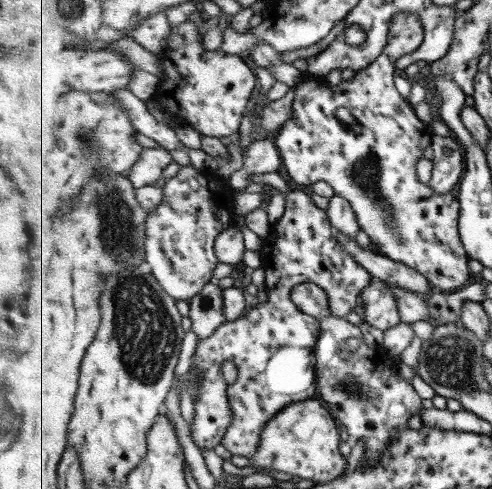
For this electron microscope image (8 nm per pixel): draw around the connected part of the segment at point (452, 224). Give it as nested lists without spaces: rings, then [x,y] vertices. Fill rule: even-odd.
[[[395,13],[386,49],[371,66],[357,71],[350,80],[343,81],[339,86],[330,86],[325,77],[303,77],[294,87],[293,118],[279,129],[274,141],[293,181],[308,187],[325,181],[334,188],[337,196],[348,199],[361,228],[371,237],[370,249],[418,270],[438,291],[451,292],[467,284],[470,272],[470,255],[462,243],[458,227],[460,202],[455,194],[436,193],[431,185],[419,180],[417,163],[425,149],[432,146],[435,134],[419,118],[411,102],[395,88],[395,73],[400,72],[398,60],[419,49],[424,44],[424,38],[425,29],[417,13]],[[339,108],[346,108],[353,116],[353,122],[341,120],[337,116]]]

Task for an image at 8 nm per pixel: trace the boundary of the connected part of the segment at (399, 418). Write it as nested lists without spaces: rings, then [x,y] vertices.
[[[315,283],[297,285],[292,290],[292,298],[293,303],[303,313],[317,318],[321,326],[320,336],[314,349],[317,360],[318,396],[329,407],[330,413],[334,415],[334,418],[339,419],[347,428],[347,433],[353,443],[363,440],[367,444],[367,449],[365,449],[366,456],[364,456],[364,460],[360,465],[368,469],[378,467],[378,462],[383,454],[387,454],[387,448],[391,441],[402,433],[401,430],[409,426],[411,416],[415,416],[417,410],[422,407],[421,402],[423,402],[423,399],[419,397],[411,382],[401,379],[397,366],[399,361],[387,353],[384,344],[369,348],[367,344],[361,343],[355,351],[347,351],[350,341],[361,339],[361,328],[351,324],[345,317],[333,315],[331,307],[329,307],[329,302],[331,302],[330,295],[327,294],[327,291],[322,286]]]

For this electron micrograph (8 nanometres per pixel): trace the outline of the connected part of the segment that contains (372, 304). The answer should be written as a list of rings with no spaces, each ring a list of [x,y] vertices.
[[[372,279],[370,285],[362,290],[364,321],[383,332],[403,322],[394,296],[397,287],[385,280]]]

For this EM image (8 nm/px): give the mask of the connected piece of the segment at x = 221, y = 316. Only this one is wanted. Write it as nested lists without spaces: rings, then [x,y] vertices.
[[[209,281],[197,297],[189,300],[192,331],[201,341],[215,334],[221,324],[226,322],[223,293],[222,286],[218,286],[215,281]]]

